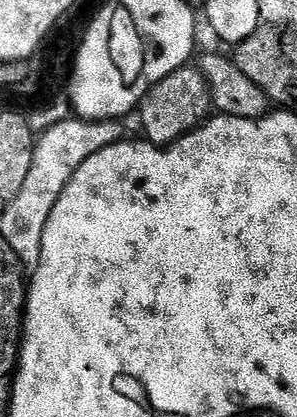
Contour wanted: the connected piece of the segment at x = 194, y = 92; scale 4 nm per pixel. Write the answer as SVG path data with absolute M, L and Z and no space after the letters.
M183 67L169 73L162 81L156 81L140 102L140 114L142 113L142 129L145 140L152 145L165 147L173 145L186 133L198 128L203 121L207 120L212 113L212 102L210 100L210 88L206 85L206 78L202 76L197 68Z

